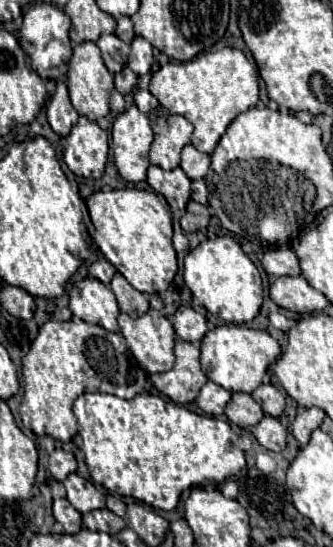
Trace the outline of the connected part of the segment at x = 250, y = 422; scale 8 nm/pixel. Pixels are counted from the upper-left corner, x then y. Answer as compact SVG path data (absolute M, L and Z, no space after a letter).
M232 393L232 399L226 405L226 417L234 425L250 429L264 417L264 413L248 393Z

